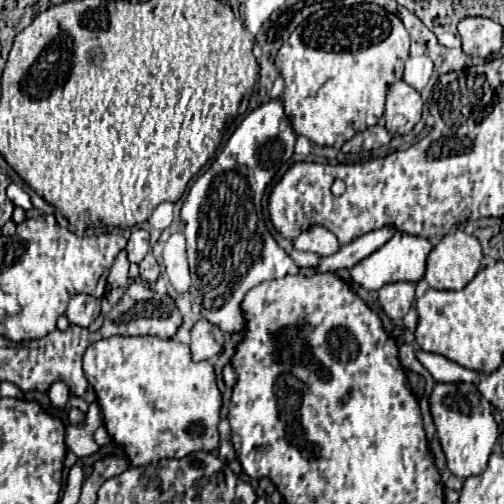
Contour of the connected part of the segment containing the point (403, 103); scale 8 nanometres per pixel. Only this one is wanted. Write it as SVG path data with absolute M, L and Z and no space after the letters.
M397 81L389 87L385 105L385 127L391 135L409 133L421 119L423 101L421 95L405 81Z

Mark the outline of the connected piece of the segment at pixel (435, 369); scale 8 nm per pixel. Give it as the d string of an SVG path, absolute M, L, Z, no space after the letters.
M421 349L417 351L417 359L421 361L421 365L433 375L433 379L437 383L477 383L481 373L473 371L473 369L465 369L461 365L457 365L455 361L445 359L443 355L435 355L435 353L423 353Z

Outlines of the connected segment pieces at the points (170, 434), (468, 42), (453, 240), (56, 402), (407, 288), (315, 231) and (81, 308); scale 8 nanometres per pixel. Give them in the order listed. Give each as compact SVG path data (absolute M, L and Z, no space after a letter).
M109 337L89 345L83 355L83 371L97 393L105 429L109 437L125 449L131 467L145 467L161 459L181 459L195 451L211 453L219 449L217 425L221 393L215 383L215 371L209 361L191 361L187 345L159 337Z
M467 17L459 23L459 39L461 47L467 55L487 57L497 53L503 45L503 27L485 17Z
M457 229L445 235L429 253L425 279L433 289L463 289L475 277L481 259L481 243Z
M55 383L55 385L49 389L49 399L51 399L51 405L53 405L53 407L57 407L57 409L65 409L65 407L67 407L67 401L69 401L67 385L63 385L63 383Z
M399 281L389 283L379 289L379 303L387 317L399 321L405 317L405 313L411 309L411 303L415 299L415 283Z
M319 225L303 231L293 241L293 245L295 245L297 251L311 251L311 253L317 253L317 255L331 255L339 249L337 237L331 231L327 231L325 227L319 227Z
M78 294L69 301L65 311L69 323L89 327L89 323L100 314L100 299L90 295Z

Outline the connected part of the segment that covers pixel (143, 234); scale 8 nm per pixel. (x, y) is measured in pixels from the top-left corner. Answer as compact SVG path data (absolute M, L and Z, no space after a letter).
M133 229L131 237L127 241L127 253L131 263L141 263L145 255L149 253L151 243L149 243L149 233L145 229Z

